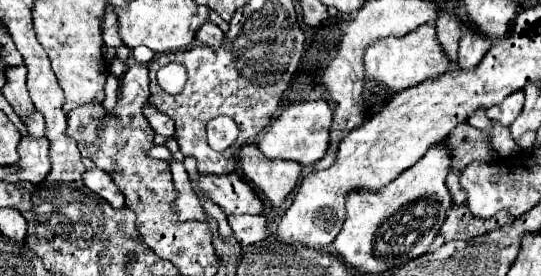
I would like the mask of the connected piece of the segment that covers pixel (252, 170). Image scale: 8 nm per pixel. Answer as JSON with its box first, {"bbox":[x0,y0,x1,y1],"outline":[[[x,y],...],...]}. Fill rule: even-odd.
{"bbox":[238,145,302,207],"outline":[[[244,145],[238,151],[238,165],[242,177],[262,193],[262,199],[272,207],[280,207],[284,203],[302,173],[302,165],[292,161],[270,161],[256,151],[256,145]]]}

